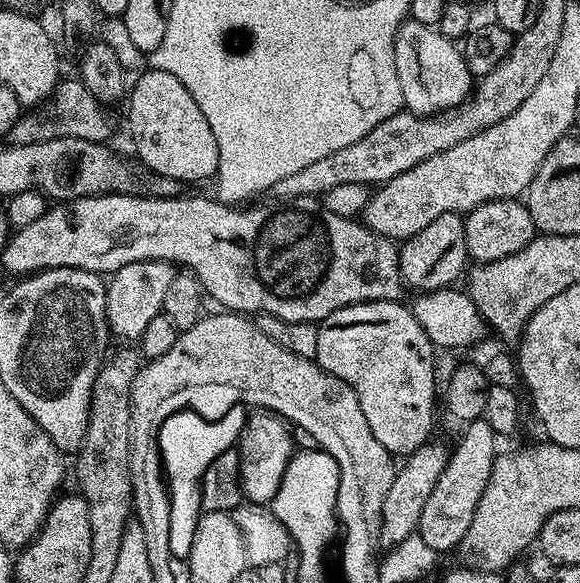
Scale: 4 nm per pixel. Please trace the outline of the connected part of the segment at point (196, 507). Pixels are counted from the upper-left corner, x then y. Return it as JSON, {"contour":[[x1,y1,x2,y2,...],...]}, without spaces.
{"contour":[[233,400,217,421,199,416,191,410,178,410,164,421,158,442,162,471,166,479,171,504,170,535,168,544,175,560,188,559,195,536,196,526,202,514,201,482,209,464,225,450,234,447,240,438,247,417,247,406]]}

